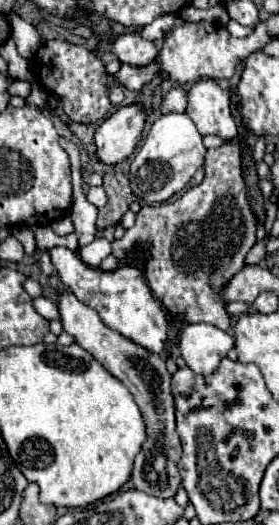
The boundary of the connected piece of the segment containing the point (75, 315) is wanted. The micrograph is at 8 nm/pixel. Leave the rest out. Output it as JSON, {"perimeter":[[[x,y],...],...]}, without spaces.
{"perimeter":[[[58,290],[58,310],[60,310],[60,322],[62,328],[78,342],[86,352],[90,352],[112,376],[116,376],[134,396],[144,424],[146,424],[146,442],[142,444],[140,454],[134,460],[132,470],[132,482],[134,488],[148,492],[158,498],[170,498],[176,494],[180,486],[180,474],[178,474],[178,460],[182,454],[180,438],[176,432],[176,408],[174,408],[174,396],[170,390],[170,372],[166,370],[166,362],[162,356],[156,356],[148,352],[146,348],[134,344],[132,340],[124,338],[110,326],[106,326],[96,310],[82,304],[70,290]]]}

